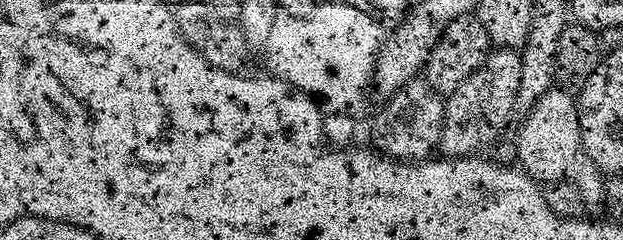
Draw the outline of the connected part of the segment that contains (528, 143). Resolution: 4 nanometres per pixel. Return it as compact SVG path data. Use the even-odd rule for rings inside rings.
M552 87L548 93L541 95L532 109L526 110L523 122L519 125L519 134L515 137L515 149L519 152L518 164L524 173L536 183L545 181L568 181L581 195L584 206L597 207L603 205L604 174L589 159L585 147L581 143L581 127L579 126L579 106L576 98L566 89Z

